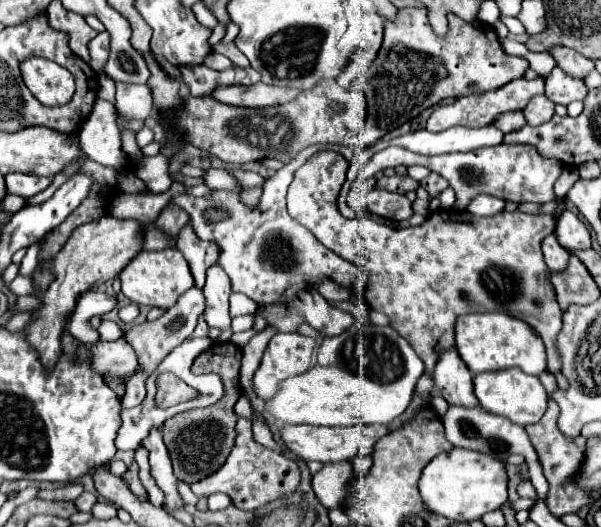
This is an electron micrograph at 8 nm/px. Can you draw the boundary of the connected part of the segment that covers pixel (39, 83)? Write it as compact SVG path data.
M35 57L33 61L23 61L21 77L33 97L43 105L65 105L71 101L71 93L75 93L71 73L47 59Z

